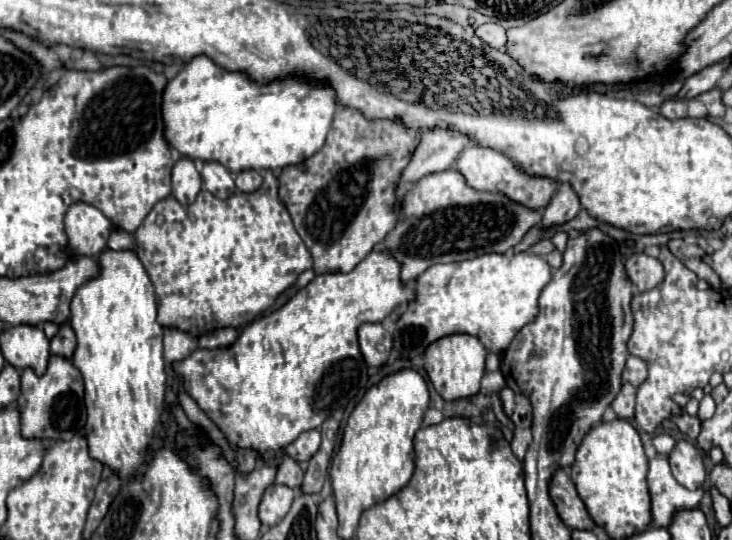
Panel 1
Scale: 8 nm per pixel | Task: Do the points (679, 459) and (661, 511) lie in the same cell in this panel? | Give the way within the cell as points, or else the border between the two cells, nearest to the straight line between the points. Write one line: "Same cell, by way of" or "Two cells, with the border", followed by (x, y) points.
Two cells, with the border (668, 457), (674, 478), (684, 488), (694, 491), (704, 487)

